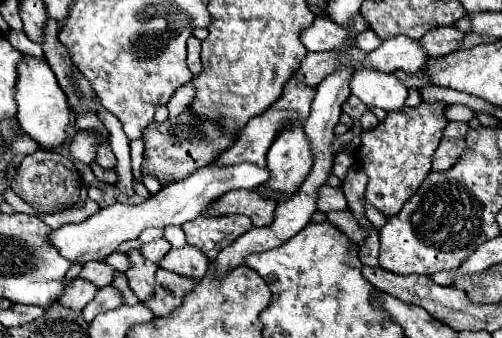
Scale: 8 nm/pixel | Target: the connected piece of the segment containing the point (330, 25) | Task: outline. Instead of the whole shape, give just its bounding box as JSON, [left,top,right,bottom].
[300,16,348,52]

